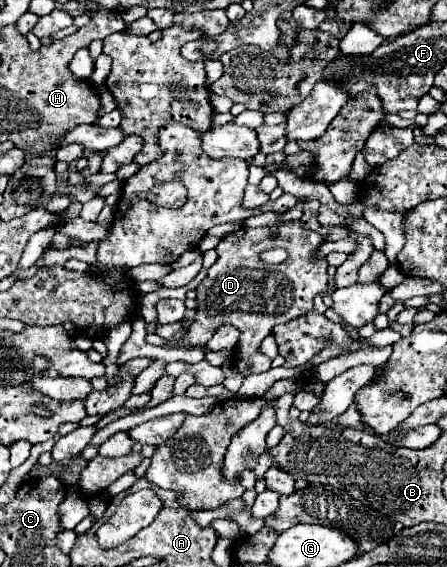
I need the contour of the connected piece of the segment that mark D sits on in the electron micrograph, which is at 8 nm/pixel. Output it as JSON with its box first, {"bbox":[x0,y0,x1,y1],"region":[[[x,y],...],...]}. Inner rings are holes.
{"bbox":[181,221,329,375],"region":[[[287,221],[287,225],[279,225],[277,237],[273,237],[269,227],[241,227],[233,233],[229,233],[227,237],[223,237],[221,243],[217,245],[219,257],[217,257],[215,265],[209,267],[205,279],[197,287],[199,309],[197,309],[195,321],[191,323],[189,331],[181,337],[181,343],[205,345],[211,339],[211,333],[215,333],[215,329],[219,329],[223,325],[233,325],[241,331],[239,345],[235,350],[235,359],[238,362],[234,362],[234,365],[237,370],[241,371],[243,375],[249,375],[249,373],[263,373],[263,371],[271,369],[271,359],[257,351],[261,341],[271,333],[271,329],[277,323],[287,323],[295,317],[301,317],[307,311],[311,311],[313,309],[313,297],[327,289],[327,283],[329,283],[327,267],[329,267],[329,263],[317,255],[323,241],[325,239],[317,231],[301,227],[299,221]],[[279,247],[286,249],[289,252],[289,257],[281,265],[263,265],[259,255],[263,251]]]}

